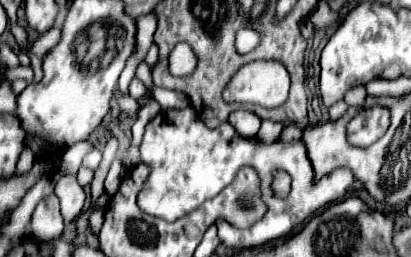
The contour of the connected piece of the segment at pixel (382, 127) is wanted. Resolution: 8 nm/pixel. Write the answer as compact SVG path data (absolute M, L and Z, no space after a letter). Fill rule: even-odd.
M373 105L369 109L361 109L347 123L347 141L357 147L369 147L377 139L381 139L389 127L391 113L383 105Z

